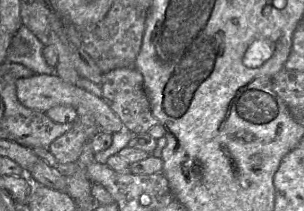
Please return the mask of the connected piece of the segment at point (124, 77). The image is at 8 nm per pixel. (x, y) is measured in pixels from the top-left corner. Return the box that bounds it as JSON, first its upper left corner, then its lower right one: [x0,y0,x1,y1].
[102,68,159,133]

